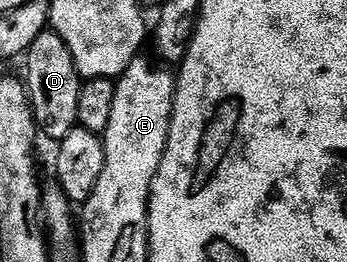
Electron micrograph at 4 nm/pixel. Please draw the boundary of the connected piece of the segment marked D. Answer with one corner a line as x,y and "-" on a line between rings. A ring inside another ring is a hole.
48,30
40,34
37,42
33,42
31,49
25,53
26,60
25,87
31,98
38,131
42,135
44,132
52,142
63,140
79,123
77,94
81,77
73,62
73,54
69,54
69,46
65,46
63,39
54,30

